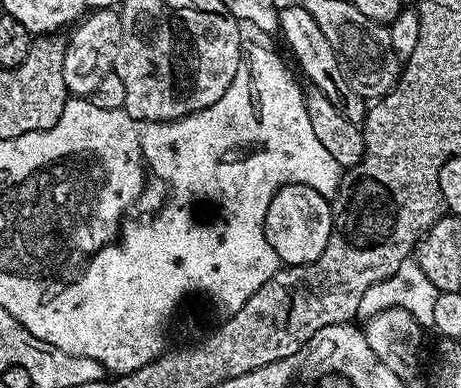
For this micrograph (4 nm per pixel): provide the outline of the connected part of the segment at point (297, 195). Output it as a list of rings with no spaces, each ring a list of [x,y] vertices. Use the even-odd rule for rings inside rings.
[[[289,182],[280,187],[280,190],[270,200],[270,208],[266,208],[264,231],[266,240],[270,240],[270,248],[274,248],[277,259],[285,266],[306,266],[309,262],[316,262],[318,256],[326,248],[332,231],[332,204],[326,197],[319,194],[317,187],[302,182]]]

